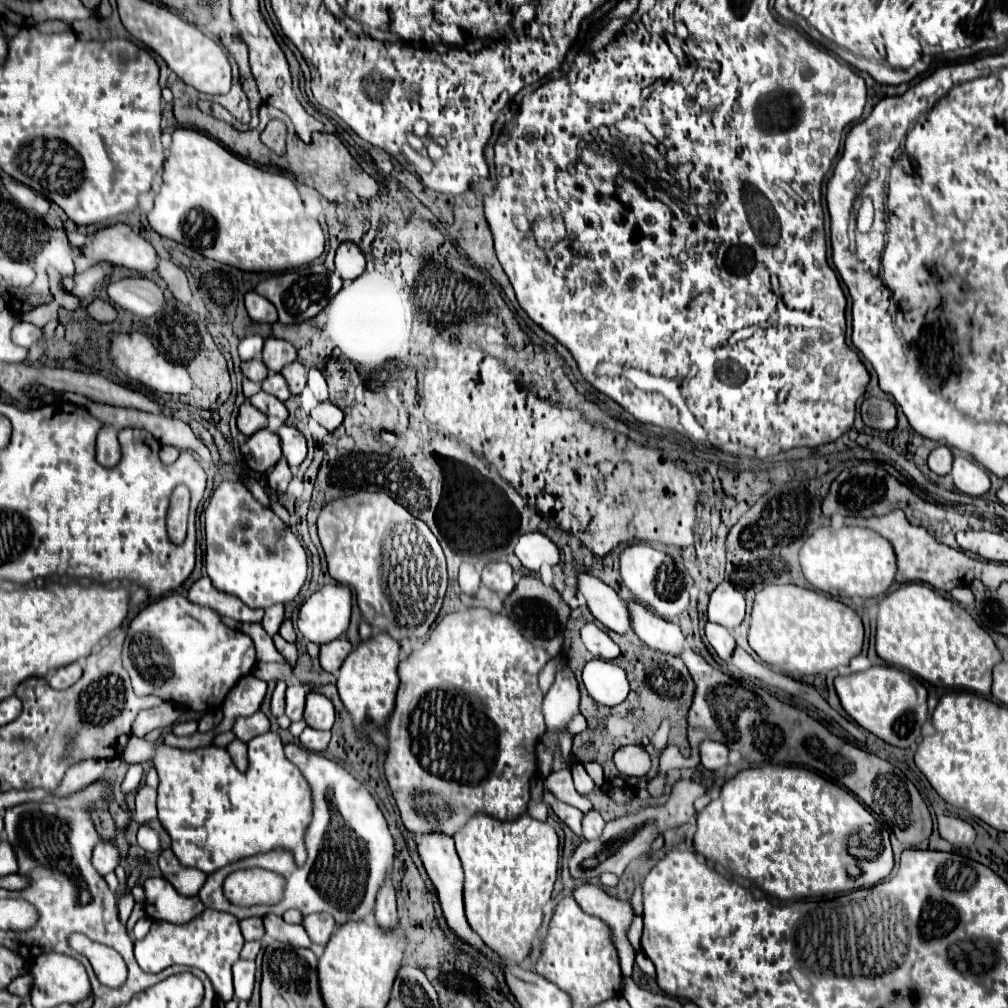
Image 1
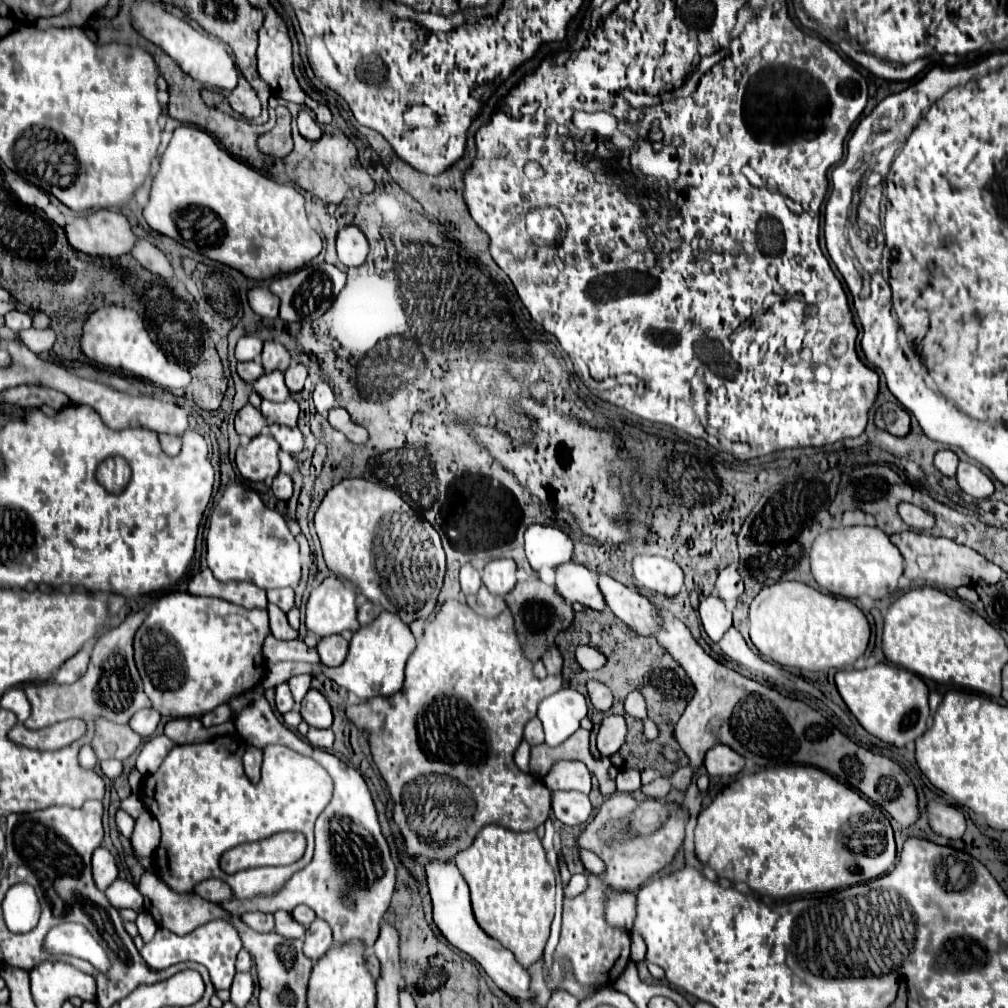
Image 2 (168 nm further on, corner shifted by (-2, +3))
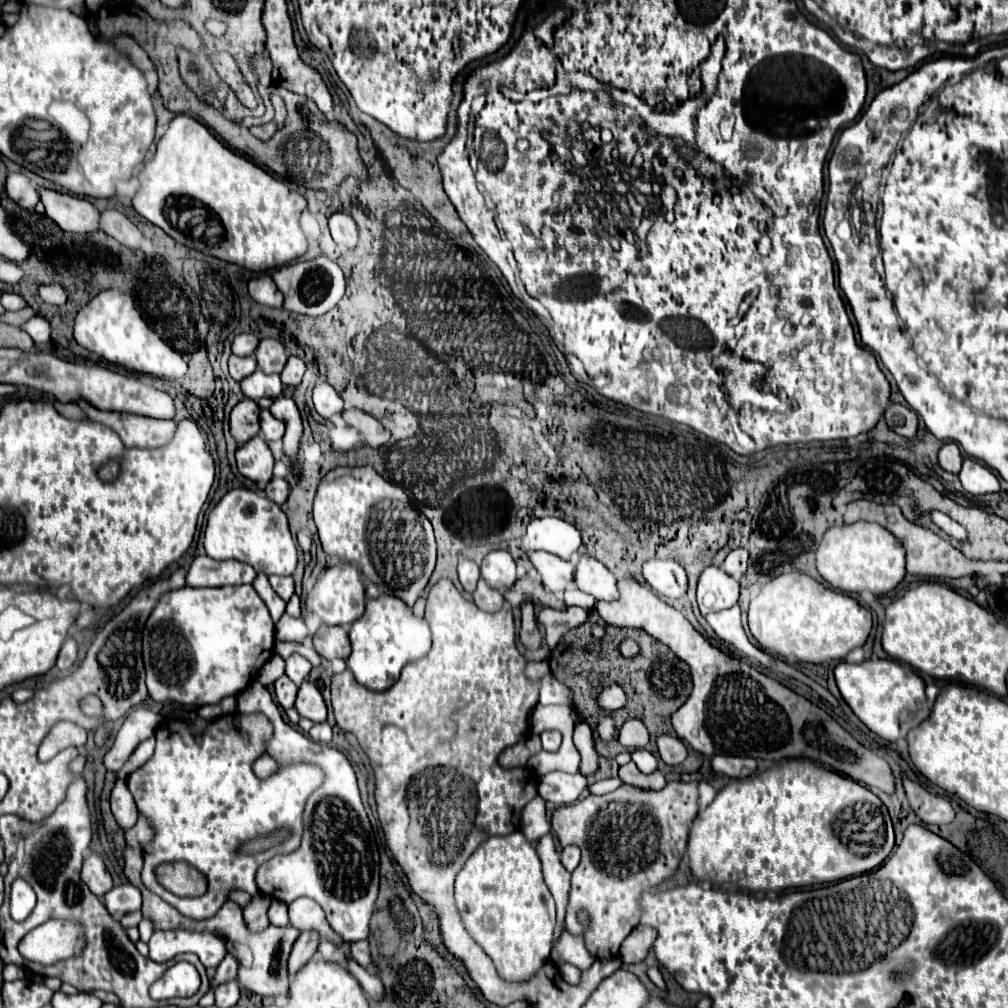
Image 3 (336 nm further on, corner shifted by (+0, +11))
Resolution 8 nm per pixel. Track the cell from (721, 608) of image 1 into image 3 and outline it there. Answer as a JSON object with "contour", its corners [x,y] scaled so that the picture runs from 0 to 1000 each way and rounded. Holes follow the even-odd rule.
{"contour":[[[732,544],[732,546],[726,546],[720,552],[720,556],[716,560],[716,565],[722,567],[722,571],[732,575],[740,567],[740,562],[742,562],[742,546],[740,544]]]}

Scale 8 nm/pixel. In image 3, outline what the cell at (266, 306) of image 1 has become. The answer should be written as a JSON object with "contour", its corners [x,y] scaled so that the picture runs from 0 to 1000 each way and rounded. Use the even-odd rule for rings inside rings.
{"contour":[[[266,272],[250,276],[246,280],[246,290],[256,302],[262,302],[262,304],[268,304],[268,306],[280,304],[280,290],[274,286],[272,278]]]}

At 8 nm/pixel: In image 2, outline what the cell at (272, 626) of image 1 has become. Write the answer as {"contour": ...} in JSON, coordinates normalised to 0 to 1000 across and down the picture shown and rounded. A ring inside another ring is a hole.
{"contour":[[[274,583],[266,585],[266,595],[276,599],[282,607],[286,607],[292,601],[292,585],[290,583]]]}

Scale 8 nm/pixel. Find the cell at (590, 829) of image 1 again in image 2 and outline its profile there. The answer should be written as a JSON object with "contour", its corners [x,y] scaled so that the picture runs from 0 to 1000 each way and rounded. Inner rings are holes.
{"contour":[[[550,784],[548,786],[548,806],[556,815],[563,819],[573,819],[573,817],[583,815],[587,798],[583,790],[573,784]]]}

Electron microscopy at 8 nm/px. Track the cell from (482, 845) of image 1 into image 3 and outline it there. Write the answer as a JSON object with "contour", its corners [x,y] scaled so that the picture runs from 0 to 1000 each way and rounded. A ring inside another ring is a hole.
{"contour":[[[518,823],[504,829],[486,829],[478,835],[454,865],[450,889],[464,927],[490,952],[500,972],[524,972],[544,952],[550,925],[550,893],[540,877],[534,845]]]}

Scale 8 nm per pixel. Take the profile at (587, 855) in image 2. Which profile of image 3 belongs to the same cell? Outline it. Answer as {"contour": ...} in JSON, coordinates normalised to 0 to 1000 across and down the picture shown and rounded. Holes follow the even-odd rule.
{"contour":[[[560,839],[560,843],[558,843],[558,847],[556,847],[556,855],[567,865],[573,857],[575,857],[575,851],[577,851],[577,847],[575,847],[575,841],[573,839]]]}

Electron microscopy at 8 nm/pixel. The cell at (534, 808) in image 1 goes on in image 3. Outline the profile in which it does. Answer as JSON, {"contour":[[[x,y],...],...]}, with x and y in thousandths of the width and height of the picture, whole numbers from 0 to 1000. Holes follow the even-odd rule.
{"contour":[[[532,790],[528,796],[524,796],[518,804],[518,813],[516,813],[516,823],[522,827],[524,833],[534,833],[542,827],[548,827],[547,816],[542,812],[541,794]]]}

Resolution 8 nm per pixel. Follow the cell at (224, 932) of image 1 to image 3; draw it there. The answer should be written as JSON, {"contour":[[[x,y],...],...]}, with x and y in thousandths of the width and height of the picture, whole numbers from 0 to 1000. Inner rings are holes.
{"contour":[[[157,923],[151,927],[151,931],[147,935],[149,952],[153,954],[167,954],[169,950],[173,950],[175,946],[179,944],[190,944],[198,950],[198,954],[204,958],[204,960],[216,960],[218,958],[218,952],[226,946],[224,944],[224,935],[210,927],[210,925],[192,925],[192,923]]]}

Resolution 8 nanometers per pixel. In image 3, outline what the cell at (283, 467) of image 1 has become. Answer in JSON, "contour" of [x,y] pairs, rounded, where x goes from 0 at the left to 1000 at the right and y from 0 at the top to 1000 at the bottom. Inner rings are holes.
{"contour":[[[270,474],[264,482],[264,490],[274,500],[282,500],[286,494],[286,478],[282,474]]]}

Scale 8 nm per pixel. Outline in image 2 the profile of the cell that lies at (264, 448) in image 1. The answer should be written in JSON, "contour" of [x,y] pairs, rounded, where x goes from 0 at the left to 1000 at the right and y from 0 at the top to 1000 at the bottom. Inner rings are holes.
{"contour":[[[258,431],[244,444],[236,444],[234,462],[248,478],[264,478],[278,466],[276,438],[268,431]]]}

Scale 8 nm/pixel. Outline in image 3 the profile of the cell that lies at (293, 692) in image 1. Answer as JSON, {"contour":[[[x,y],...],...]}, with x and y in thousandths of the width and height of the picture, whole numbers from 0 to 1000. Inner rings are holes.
{"contour":[[[292,649],[292,651],[288,651],[288,653],[284,655],[284,671],[286,671],[294,681],[298,681],[298,679],[304,675],[304,671],[308,669],[308,665],[310,665],[310,659],[308,659],[304,653],[296,651],[296,649]]]}

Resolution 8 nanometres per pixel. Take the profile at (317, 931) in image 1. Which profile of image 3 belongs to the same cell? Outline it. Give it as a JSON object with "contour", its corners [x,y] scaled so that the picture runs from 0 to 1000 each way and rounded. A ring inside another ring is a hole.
{"contour":[[[306,923],[296,929],[288,948],[288,966],[296,964],[313,946],[315,937],[317,937],[317,927],[313,923]]]}

